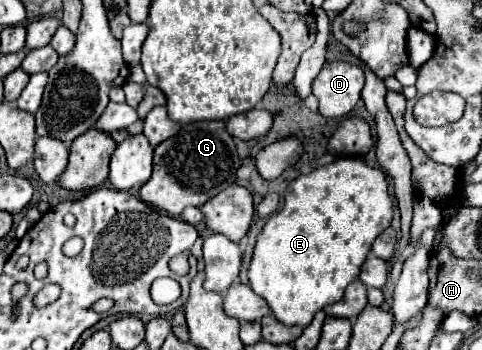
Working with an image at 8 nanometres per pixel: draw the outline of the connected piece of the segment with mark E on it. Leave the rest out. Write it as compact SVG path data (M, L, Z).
M338 157L334 163L296 177L284 195L284 205L276 211L258 235L252 263L248 267L250 287L266 299L276 319L284 325L306 327L316 311L342 299L344 289L358 279L360 267L372 249L374 239L390 227L392 199L388 195L386 173L366 165L358 157Z

